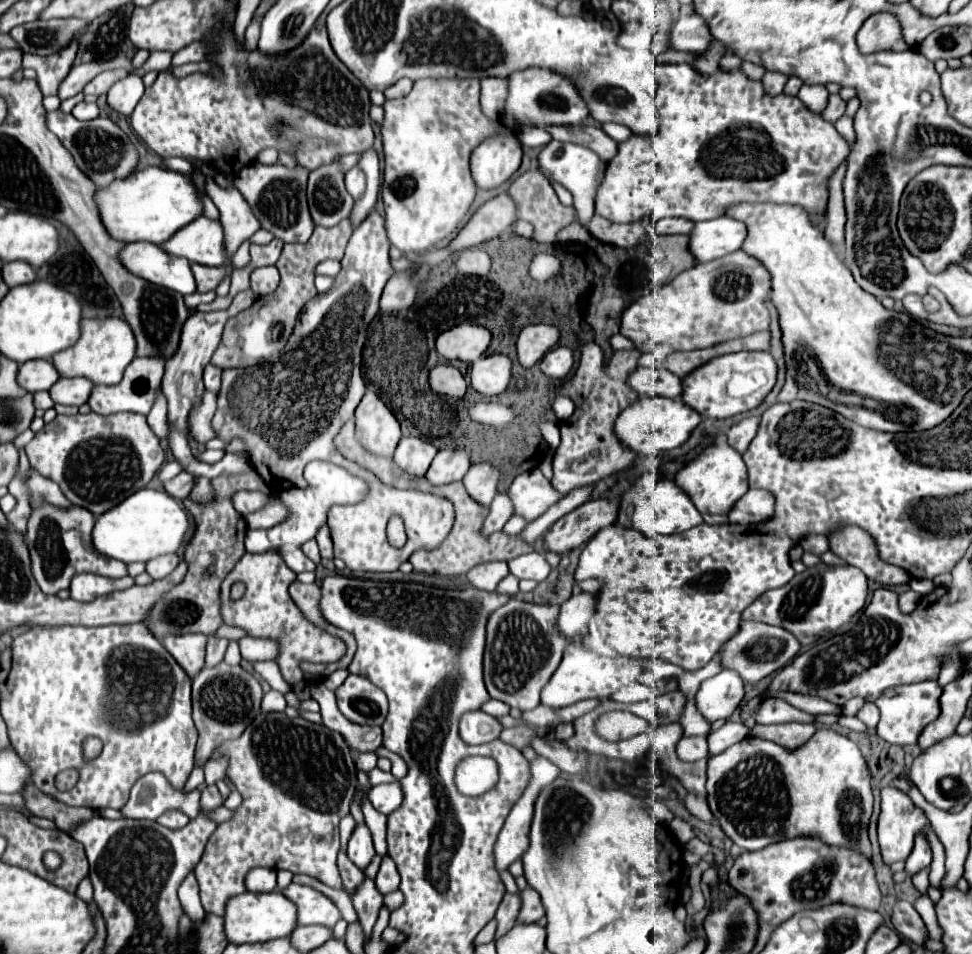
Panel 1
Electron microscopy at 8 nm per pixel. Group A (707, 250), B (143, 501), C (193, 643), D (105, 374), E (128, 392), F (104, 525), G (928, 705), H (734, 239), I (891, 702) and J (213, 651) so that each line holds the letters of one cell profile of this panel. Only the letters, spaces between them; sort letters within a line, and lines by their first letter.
A H
B F
C
D
E
G I
J

